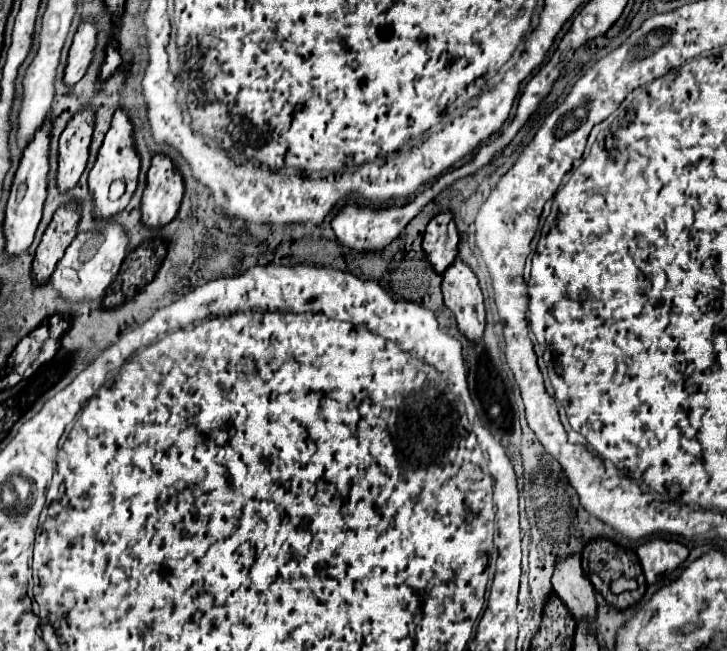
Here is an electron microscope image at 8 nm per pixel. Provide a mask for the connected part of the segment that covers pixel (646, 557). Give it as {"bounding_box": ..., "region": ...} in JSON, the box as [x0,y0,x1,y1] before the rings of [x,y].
{"bounding_box":[636,539,688,583],"region":[[[650,539],[636,549],[646,581],[656,583],[664,573],[676,571],[676,567],[688,557],[688,549],[678,541]]]}

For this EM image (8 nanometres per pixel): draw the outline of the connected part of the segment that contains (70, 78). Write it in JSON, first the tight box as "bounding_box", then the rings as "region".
{"bounding_box":[64,21,98,85],"region":[[[82,21],[78,25],[78,31],[74,35],[70,53],[68,53],[68,67],[64,75],[66,85],[74,85],[82,79],[82,75],[88,71],[94,49],[96,49],[96,35],[98,35],[98,23]]]}

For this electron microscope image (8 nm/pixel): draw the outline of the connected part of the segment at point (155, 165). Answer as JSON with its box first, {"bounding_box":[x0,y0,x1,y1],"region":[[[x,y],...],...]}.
{"bounding_box":[142,155,184,227],"region":[[[154,155],[142,197],[142,221],[148,227],[170,223],[182,203],[184,179],[168,155]]]}

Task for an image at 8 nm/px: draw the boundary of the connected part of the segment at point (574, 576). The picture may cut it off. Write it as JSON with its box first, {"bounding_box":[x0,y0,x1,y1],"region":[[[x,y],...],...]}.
{"bounding_box":[552,553,596,625],"region":[[[574,553],[574,557],[562,557],[562,561],[558,561],[552,575],[552,587],[578,621],[586,617],[590,625],[594,623],[596,617],[594,587],[582,573],[580,553]]]}

